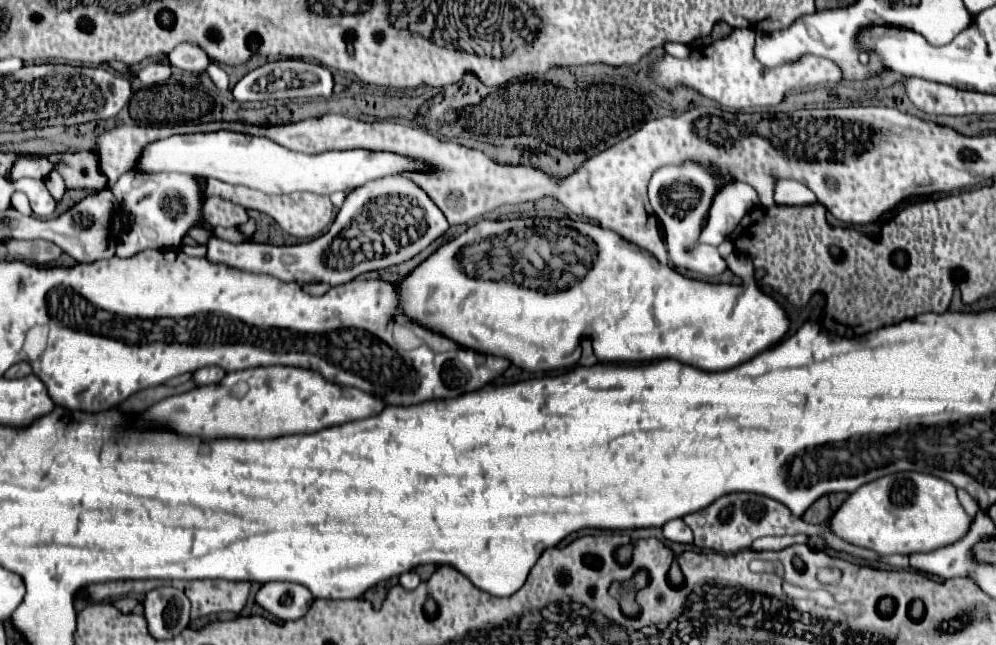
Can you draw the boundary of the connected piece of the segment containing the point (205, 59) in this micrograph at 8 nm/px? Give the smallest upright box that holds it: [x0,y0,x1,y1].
[168,43,210,73]

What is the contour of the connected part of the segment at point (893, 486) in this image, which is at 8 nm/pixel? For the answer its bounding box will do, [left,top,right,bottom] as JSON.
[830,473,972,555]

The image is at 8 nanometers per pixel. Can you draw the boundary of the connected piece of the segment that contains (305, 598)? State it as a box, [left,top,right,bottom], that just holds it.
[254,581,314,621]

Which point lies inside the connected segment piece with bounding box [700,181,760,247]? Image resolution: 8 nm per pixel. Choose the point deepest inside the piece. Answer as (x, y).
(734, 201)

